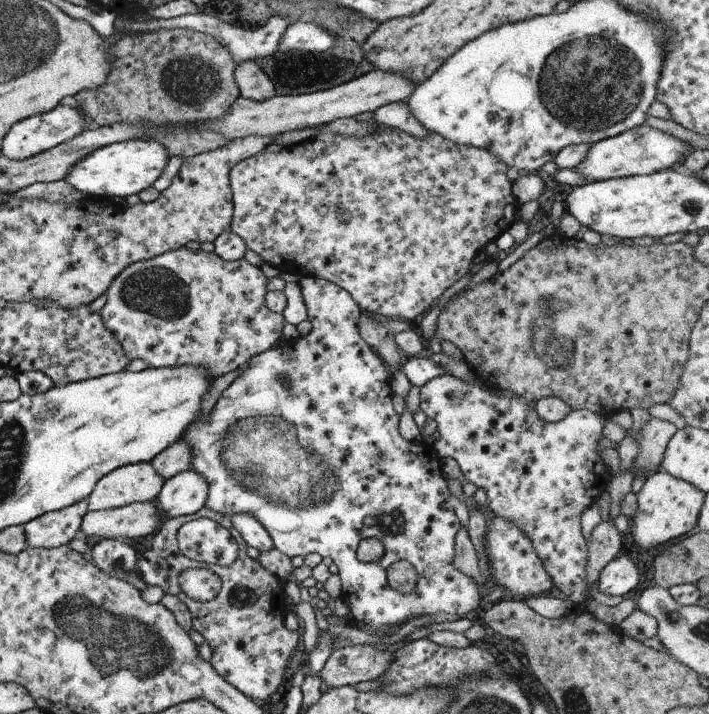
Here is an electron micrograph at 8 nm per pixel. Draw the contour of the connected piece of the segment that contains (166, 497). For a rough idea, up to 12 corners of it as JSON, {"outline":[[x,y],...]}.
{"outline":[[188,469],[162,486],[162,520],[205,507],[208,484]]}

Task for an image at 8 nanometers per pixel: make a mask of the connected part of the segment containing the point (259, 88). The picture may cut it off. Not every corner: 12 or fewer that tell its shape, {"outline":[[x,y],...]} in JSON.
{"outline":[[256,61],[234,72],[241,97],[266,101],[277,95]]}

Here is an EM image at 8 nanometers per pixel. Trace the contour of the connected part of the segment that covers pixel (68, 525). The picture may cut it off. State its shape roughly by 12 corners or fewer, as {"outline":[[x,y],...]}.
{"outline":[[83,499],[24,525],[28,546],[50,549],[76,539]]}

